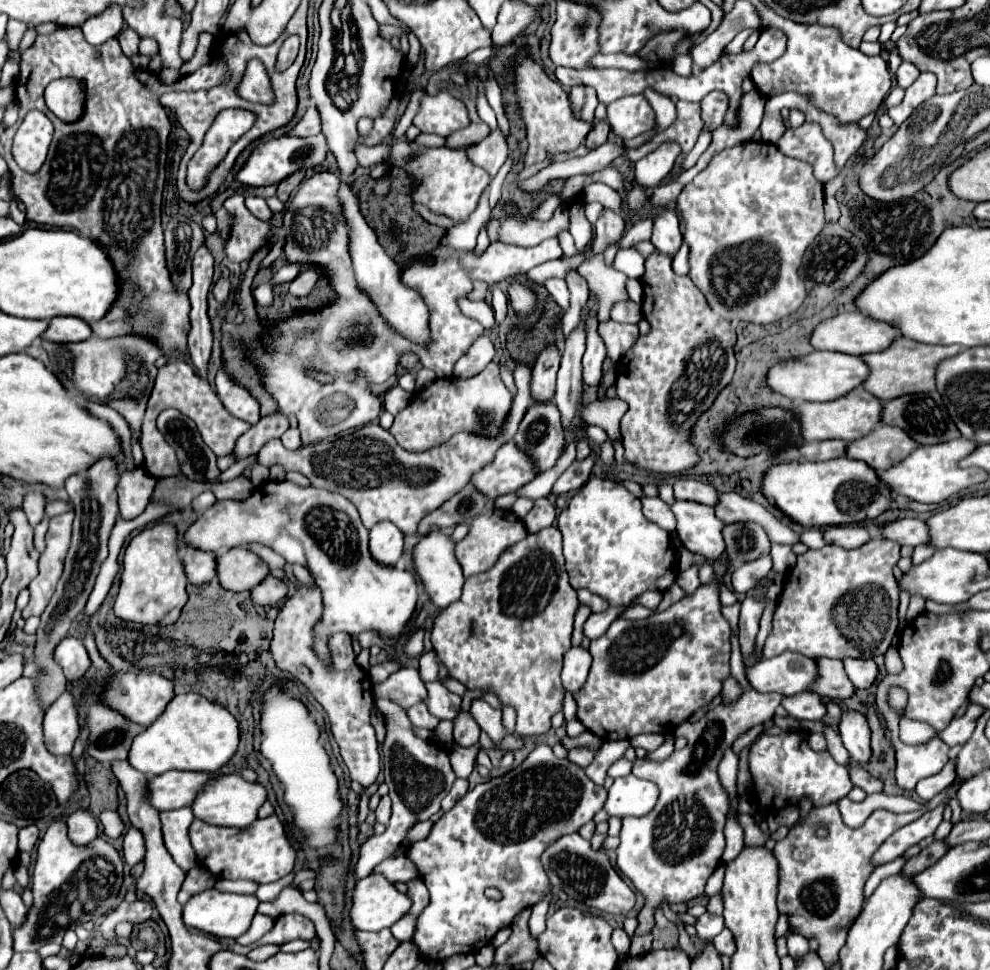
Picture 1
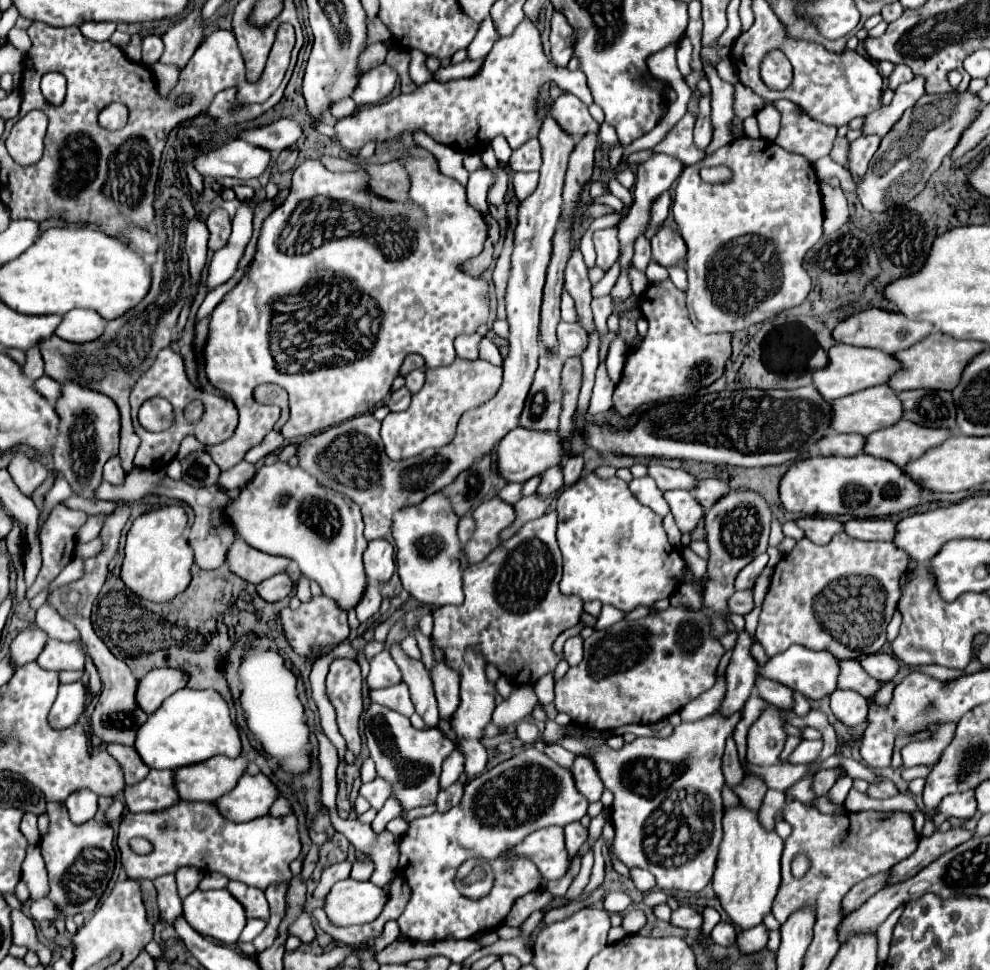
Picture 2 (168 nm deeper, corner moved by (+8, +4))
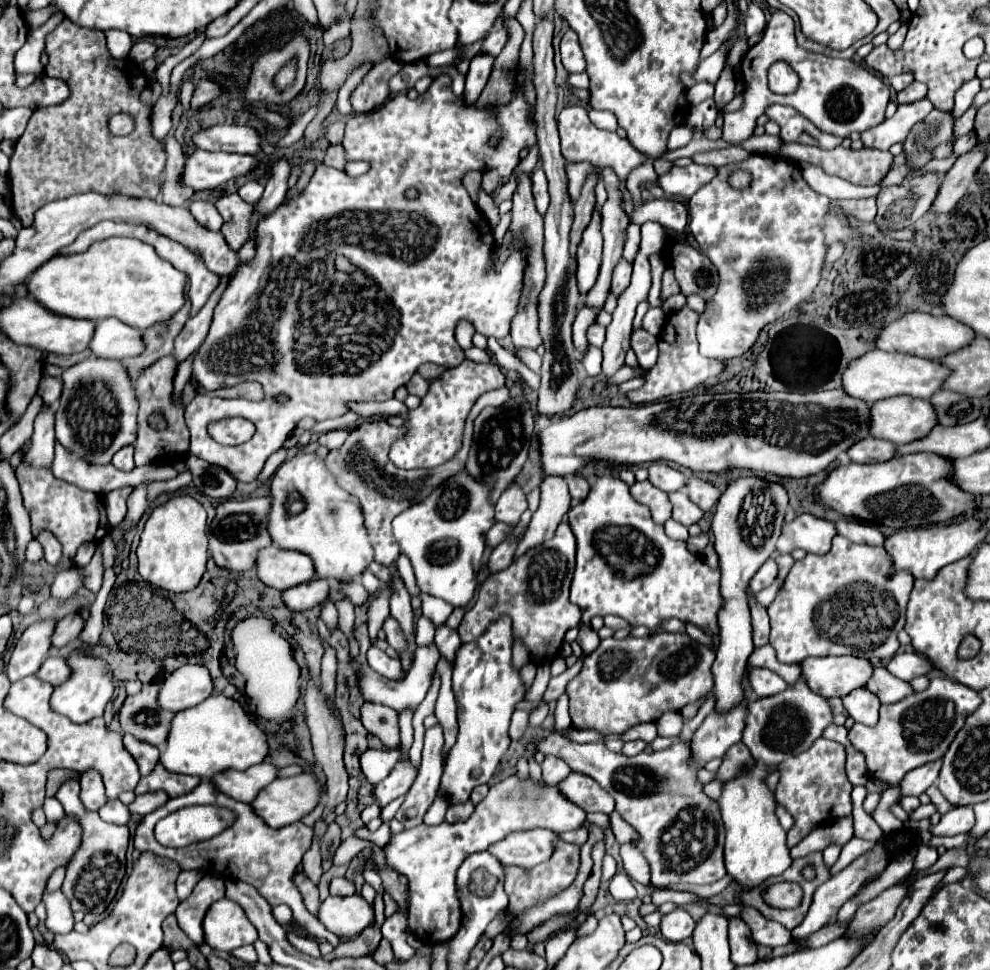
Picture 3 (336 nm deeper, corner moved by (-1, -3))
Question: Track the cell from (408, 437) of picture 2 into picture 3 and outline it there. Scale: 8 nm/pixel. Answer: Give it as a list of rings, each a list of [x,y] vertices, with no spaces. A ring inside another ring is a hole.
[[[463,361],[461,365],[447,369],[439,379],[431,381],[427,395],[421,399],[421,405],[409,411],[405,421],[407,435],[391,447],[391,453],[389,453],[391,461],[401,469],[417,469],[417,467],[431,469],[449,461],[455,455],[455,451],[459,451],[463,425],[477,397],[483,395],[485,391],[497,389],[503,385],[505,385],[505,377],[497,363]]]

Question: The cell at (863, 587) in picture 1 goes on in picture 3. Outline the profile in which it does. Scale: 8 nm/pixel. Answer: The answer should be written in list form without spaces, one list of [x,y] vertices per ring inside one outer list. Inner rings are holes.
[[[837,535],[827,555],[807,555],[795,561],[783,587],[769,605],[771,647],[781,663],[801,663],[807,657],[859,655],[867,659],[887,659],[899,649],[897,633],[905,625],[905,607],[913,589],[911,573],[895,573],[891,557],[883,547],[859,545]]]

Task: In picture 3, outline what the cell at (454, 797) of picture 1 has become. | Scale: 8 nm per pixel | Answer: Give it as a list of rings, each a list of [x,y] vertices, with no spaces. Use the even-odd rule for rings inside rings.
[[[471,801],[467,803],[459,803],[459,805],[453,805],[449,811],[447,811],[447,823],[457,823],[457,821],[467,821],[471,817],[471,813],[475,811],[475,805]]]

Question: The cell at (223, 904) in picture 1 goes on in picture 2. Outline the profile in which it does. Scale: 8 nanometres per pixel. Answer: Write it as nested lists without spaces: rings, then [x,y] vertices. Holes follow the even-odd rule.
[[[194,890],[182,900],[186,922],[200,934],[234,944],[246,926],[244,906],[228,890]]]

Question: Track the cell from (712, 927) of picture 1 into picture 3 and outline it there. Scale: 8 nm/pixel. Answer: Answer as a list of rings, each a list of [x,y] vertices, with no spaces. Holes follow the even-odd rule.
[[[677,907],[671,913],[663,915],[659,929],[667,941],[683,941],[683,939],[691,937],[691,933],[695,929],[695,921],[685,909]]]

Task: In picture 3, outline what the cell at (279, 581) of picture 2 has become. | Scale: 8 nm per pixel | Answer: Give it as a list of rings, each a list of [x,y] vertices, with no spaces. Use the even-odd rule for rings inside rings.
[[[313,577],[309,583],[301,583],[283,591],[283,601],[291,611],[307,611],[323,603],[329,595],[329,581]]]

